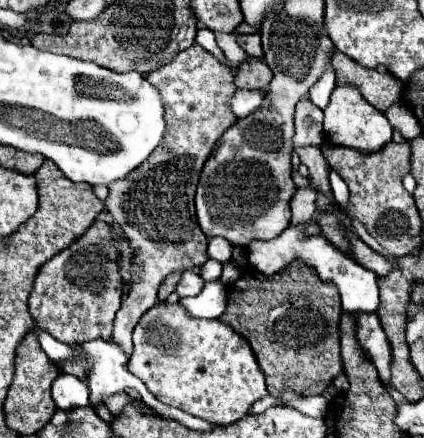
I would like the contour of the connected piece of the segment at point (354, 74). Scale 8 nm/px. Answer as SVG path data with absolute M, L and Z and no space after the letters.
M341 52L333 54L331 64L337 74L337 84L343 84L343 82L355 84L363 94L363 98L369 104L373 104L377 110L383 112L387 106L401 102L403 82L393 78L389 72L365 68Z

